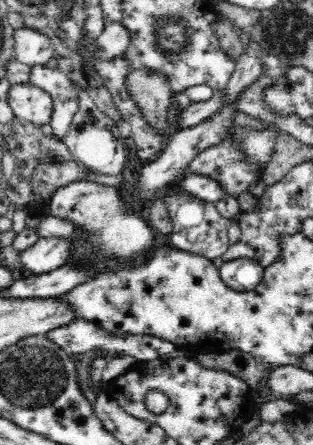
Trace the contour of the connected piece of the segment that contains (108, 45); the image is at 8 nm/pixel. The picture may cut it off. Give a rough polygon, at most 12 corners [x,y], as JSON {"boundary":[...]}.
{"boundary":[[104,18],[97,38],[98,57],[112,61],[125,55],[130,31]]}

